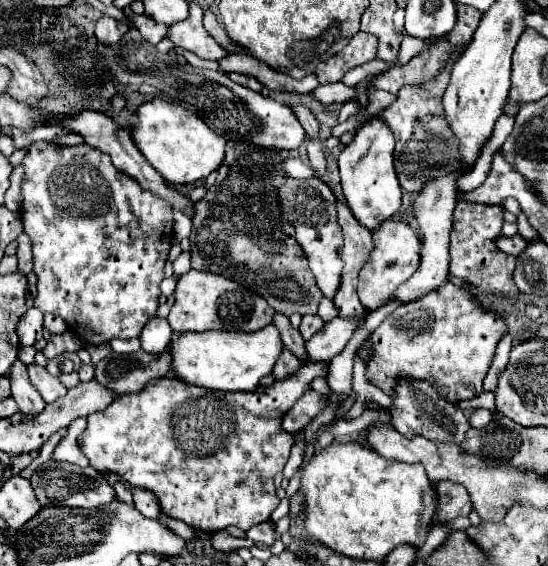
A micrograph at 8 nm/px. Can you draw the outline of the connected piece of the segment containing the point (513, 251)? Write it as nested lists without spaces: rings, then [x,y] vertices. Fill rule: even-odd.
[[[514,235],[514,237],[502,237],[500,239],[500,249],[508,251],[508,255],[518,257],[520,253],[524,253],[524,249],[528,247],[528,241],[522,239],[522,235]]]

